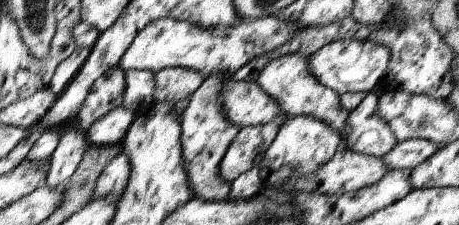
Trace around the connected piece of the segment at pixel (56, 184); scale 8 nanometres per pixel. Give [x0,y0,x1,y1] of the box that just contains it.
[45,125,90,190]

